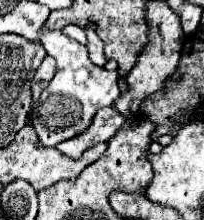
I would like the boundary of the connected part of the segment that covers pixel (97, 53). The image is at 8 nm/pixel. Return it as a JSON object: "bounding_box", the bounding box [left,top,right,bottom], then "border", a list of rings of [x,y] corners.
{"bounding_box":[84,23,106,67],"border":[[[88,23],[88,27],[84,27],[84,33],[88,37],[88,45],[86,47],[88,47],[92,63],[96,63],[98,67],[102,67],[106,63],[106,57],[104,57],[104,47],[100,43],[100,37],[96,35],[96,25]]]}

